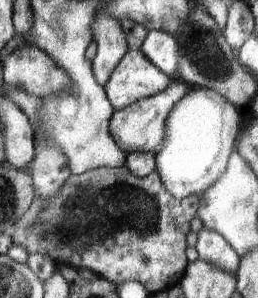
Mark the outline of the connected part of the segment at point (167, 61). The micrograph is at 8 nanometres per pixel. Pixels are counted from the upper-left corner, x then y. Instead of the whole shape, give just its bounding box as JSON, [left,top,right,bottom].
[140,30,181,77]

